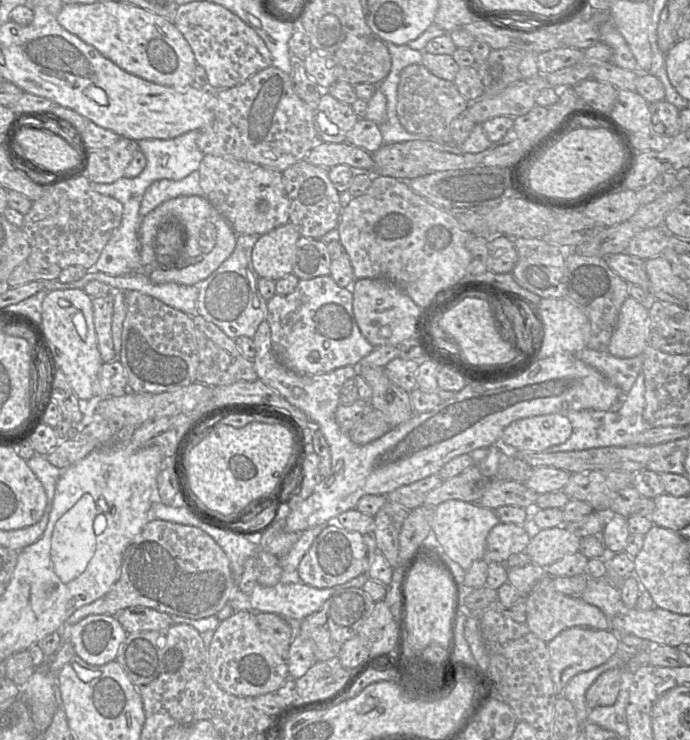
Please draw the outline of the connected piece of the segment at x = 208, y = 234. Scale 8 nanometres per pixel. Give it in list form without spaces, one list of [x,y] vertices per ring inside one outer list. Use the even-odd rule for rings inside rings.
[[[182,196],[163,202],[141,218],[141,270],[155,284],[195,285],[212,274],[234,251],[237,234],[205,198]]]

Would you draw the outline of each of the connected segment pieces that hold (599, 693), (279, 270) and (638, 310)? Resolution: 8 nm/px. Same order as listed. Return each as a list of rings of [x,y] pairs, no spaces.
[[[610,669],[602,673],[586,692],[586,705],[590,710],[598,706],[615,704],[621,688],[619,669]]]
[[[290,222],[260,236],[252,250],[252,265],[258,276],[278,281],[291,274],[299,238]]]
[[[629,296],[622,304],[607,351],[619,358],[642,354],[648,345],[649,310]]]

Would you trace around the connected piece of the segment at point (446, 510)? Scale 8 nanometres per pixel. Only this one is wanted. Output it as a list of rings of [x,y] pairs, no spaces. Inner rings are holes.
[[[447,500],[433,509],[430,540],[437,542],[450,559],[466,572],[474,561],[484,558],[487,535],[499,522],[494,510],[461,500]]]

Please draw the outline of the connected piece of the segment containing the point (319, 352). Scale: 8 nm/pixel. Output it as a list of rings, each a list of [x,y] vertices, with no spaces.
[[[330,275],[300,279],[290,294],[275,294],[267,301],[266,320],[270,326],[272,348],[277,359],[284,367],[297,374],[315,375],[344,366],[358,367],[361,360],[375,348],[362,335],[356,323],[351,288],[338,286]]]

